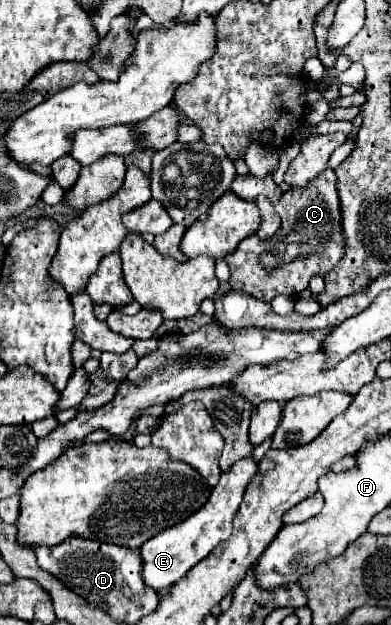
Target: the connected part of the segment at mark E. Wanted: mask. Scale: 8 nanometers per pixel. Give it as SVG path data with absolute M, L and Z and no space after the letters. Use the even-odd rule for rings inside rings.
M253 455L239 459L237 463L233 463L233 467L229 467L229 471L221 473L221 479L219 479L217 487L213 489L209 501L197 513L193 513L183 523L161 531L153 539L149 539L149 543L141 545L139 551L143 557L143 581L145 581L145 585L153 587L155 591L161 591L167 585L177 583L193 565L197 565L219 543L223 543L231 537L233 517L235 517L235 513L243 501L243 493L247 489L247 483L253 479L253 475L257 475L257 471L259 471L259 463L253 459Z

